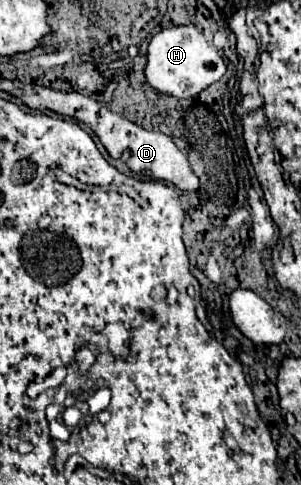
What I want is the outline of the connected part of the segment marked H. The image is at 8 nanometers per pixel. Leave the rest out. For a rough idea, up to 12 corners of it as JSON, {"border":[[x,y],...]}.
{"border":[[195,26],[153,36],[145,78],[161,94],[193,98],[225,76]]}

